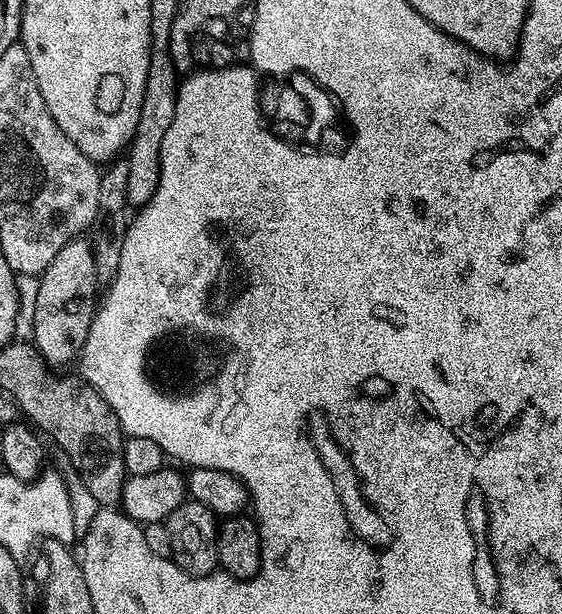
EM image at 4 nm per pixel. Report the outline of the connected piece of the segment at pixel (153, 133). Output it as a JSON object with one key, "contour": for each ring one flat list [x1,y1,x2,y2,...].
{"contour":[[151,51,149,73,145,77,145,97,141,103,141,117,137,119,135,136,125,152,128,161,129,175,126,178,128,190,127,201,132,208,143,207,153,197,157,181,161,177,161,141,173,125,173,113,177,113,177,97,181,82,180,72,175,70,171,52]]}

